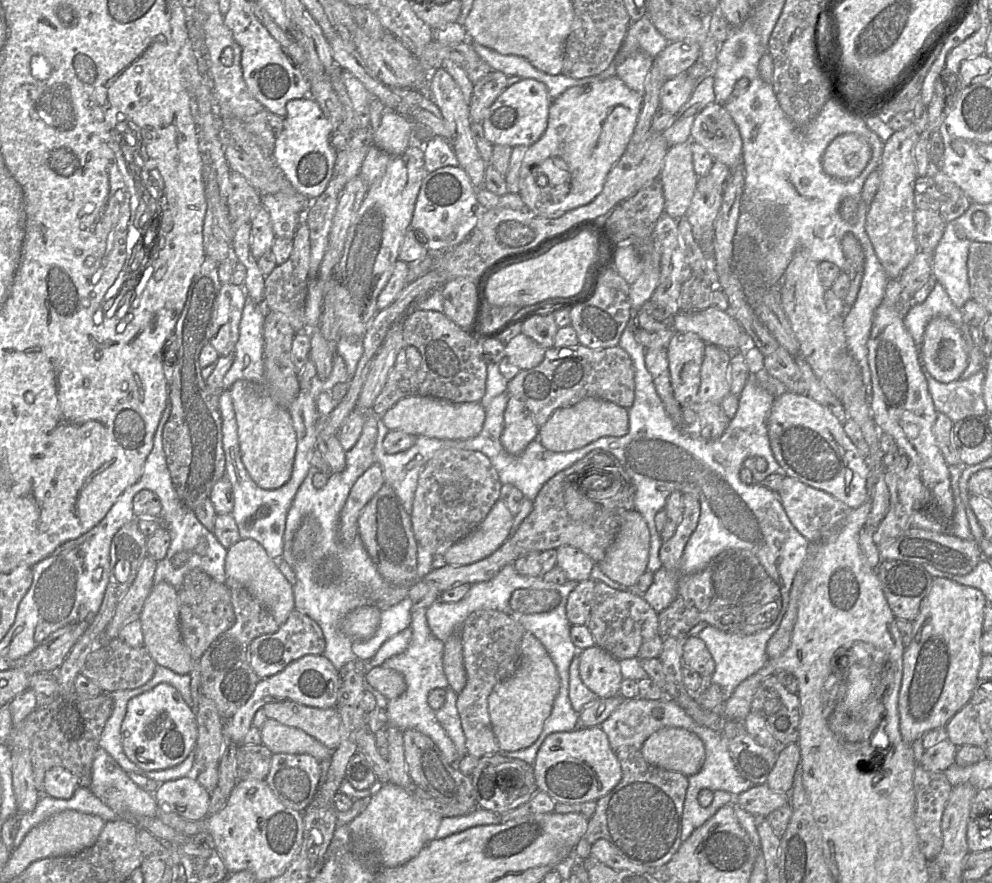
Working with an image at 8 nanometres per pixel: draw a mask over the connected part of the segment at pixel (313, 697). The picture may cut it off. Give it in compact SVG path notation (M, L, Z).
M306 655L286 666L282 671L277 674L260 679L257 683L252 695L247 702L242 705L234 715L226 721L223 726L223 735L228 735L232 741L241 745L242 741L252 727L252 721L255 713L263 708L267 703L276 700L291 700L299 704L303 704L310 707L316 707L321 709L334 708L338 701L338 692L340 688L340 674L333 664L322 655Z

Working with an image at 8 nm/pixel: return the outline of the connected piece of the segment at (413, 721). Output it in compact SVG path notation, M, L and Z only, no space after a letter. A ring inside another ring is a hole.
M418 609L412 612L410 628L412 638L407 649L387 659L381 666L400 672L406 682L406 691L399 697L387 701L386 714L388 724L397 727L401 731L408 729L417 730L432 739L443 753L447 762L452 765L461 760L452 740L444 728L438 722L435 710L428 703L428 694L435 688L449 687L443 668L444 642L436 638L431 632L426 618L426 609Z

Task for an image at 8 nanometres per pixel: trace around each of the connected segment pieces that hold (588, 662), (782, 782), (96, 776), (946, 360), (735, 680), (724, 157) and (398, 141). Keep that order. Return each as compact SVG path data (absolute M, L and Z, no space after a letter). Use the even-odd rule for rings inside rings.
M597 645L581 651L579 659L580 677L598 698L619 695L624 679L619 660Z
M797 743L780 747L776 763L768 776L767 786L777 793L789 794L799 762L800 749Z
M98 748L92 763L89 789L118 817L121 815L156 816L156 798L137 786L117 762Z
M940 316L925 328L921 355L931 376L942 383L958 380L969 360L960 330L951 320Z
M776 620L767 629L752 635L737 635L725 633L713 626L707 625L697 636L705 643L710 652L715 670L711 676L712 684L719 685L723 691L723 704L730 698L736 687L745 679L755 674L769 660L766 646L773 634L778 630L781 620Z
M708 104L695 118L691 140L703 145L715 161L731 169L743 163L743 141L724 104Z
M386 109L381 116L380 124L373 134L373 145L390 156L403 153L409 146L411 123L401 114Z

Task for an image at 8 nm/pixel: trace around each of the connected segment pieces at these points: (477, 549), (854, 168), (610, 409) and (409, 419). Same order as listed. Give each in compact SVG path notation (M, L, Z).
M497 500L474 531L445 552L446 563L468 565L492 555L511 536L514 517L503 500Z
M846 133L837 136L822 156L824 172L842 181L850 181L861 174L872 156L864 137Z
M585 398L573 406L557 409L540 427L537 440L552 452L569 452L580 449L602 437L624 436L628 430L628 409L607 400Z
M410 396L399 400L381 416L391 430L401 430L415 436L442 440L466 440L476 437L485 421L485 409L480 402L453 403L432 396Z

